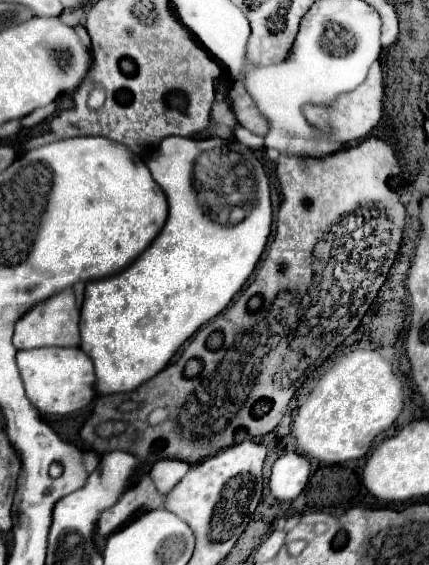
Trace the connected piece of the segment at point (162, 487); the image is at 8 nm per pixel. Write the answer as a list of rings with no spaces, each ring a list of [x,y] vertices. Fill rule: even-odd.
[[[174,459],[157,460],[150,468],[150,478],[161,494],[167,494],[187,473],[190,465]]]

